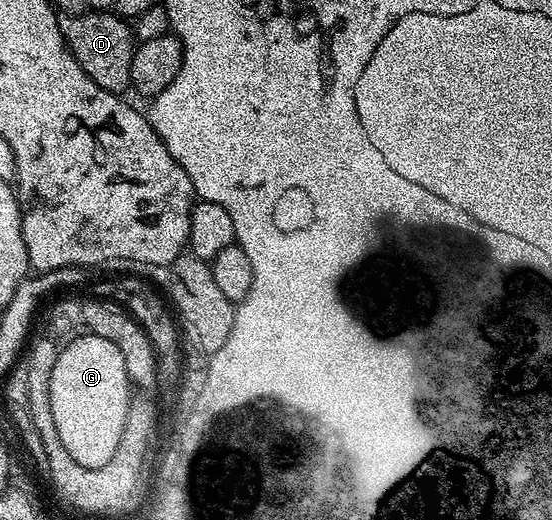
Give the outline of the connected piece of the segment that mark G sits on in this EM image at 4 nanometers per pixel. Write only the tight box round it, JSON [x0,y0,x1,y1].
[49,336,129,470]

